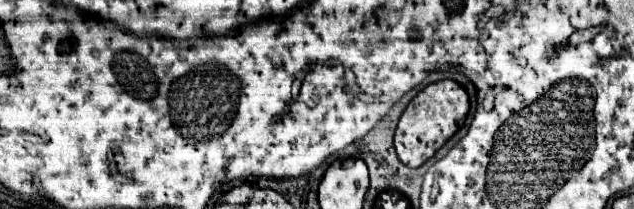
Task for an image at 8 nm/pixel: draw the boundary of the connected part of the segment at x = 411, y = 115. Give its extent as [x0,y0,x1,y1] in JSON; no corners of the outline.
[395,79,469,167]

